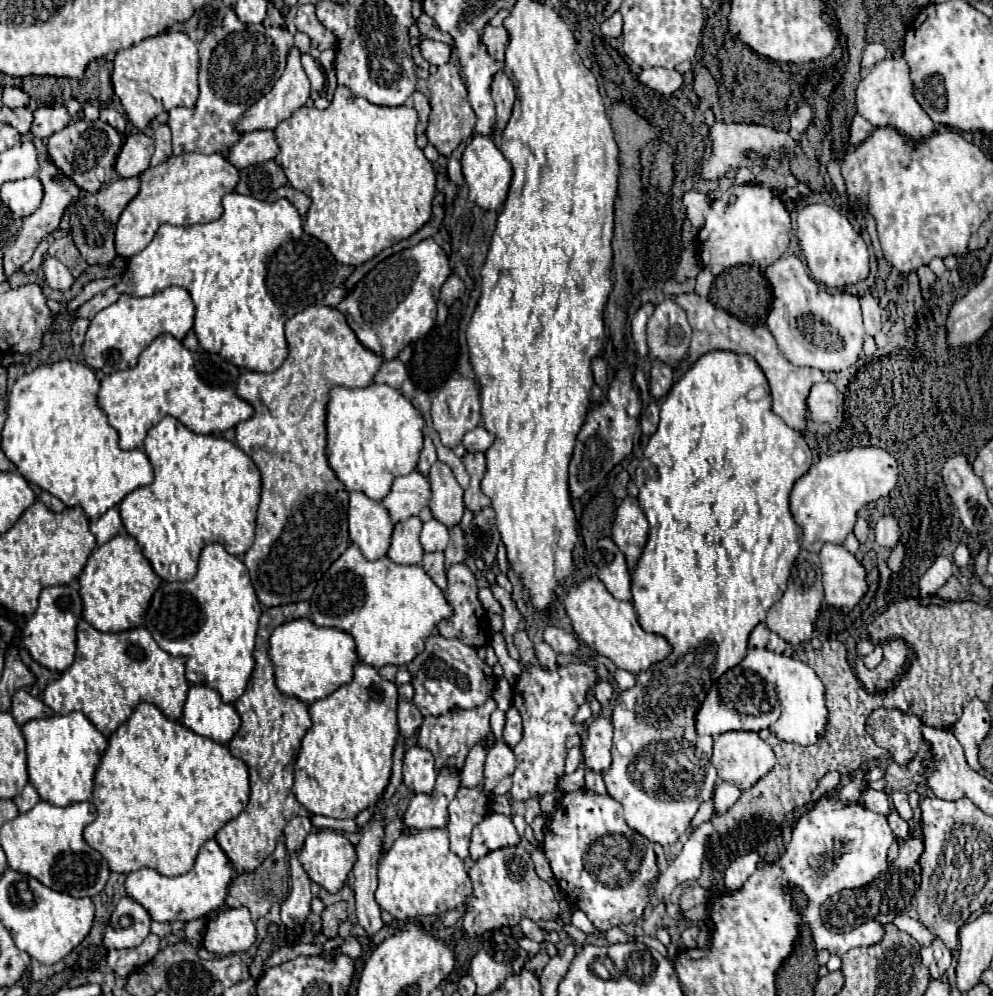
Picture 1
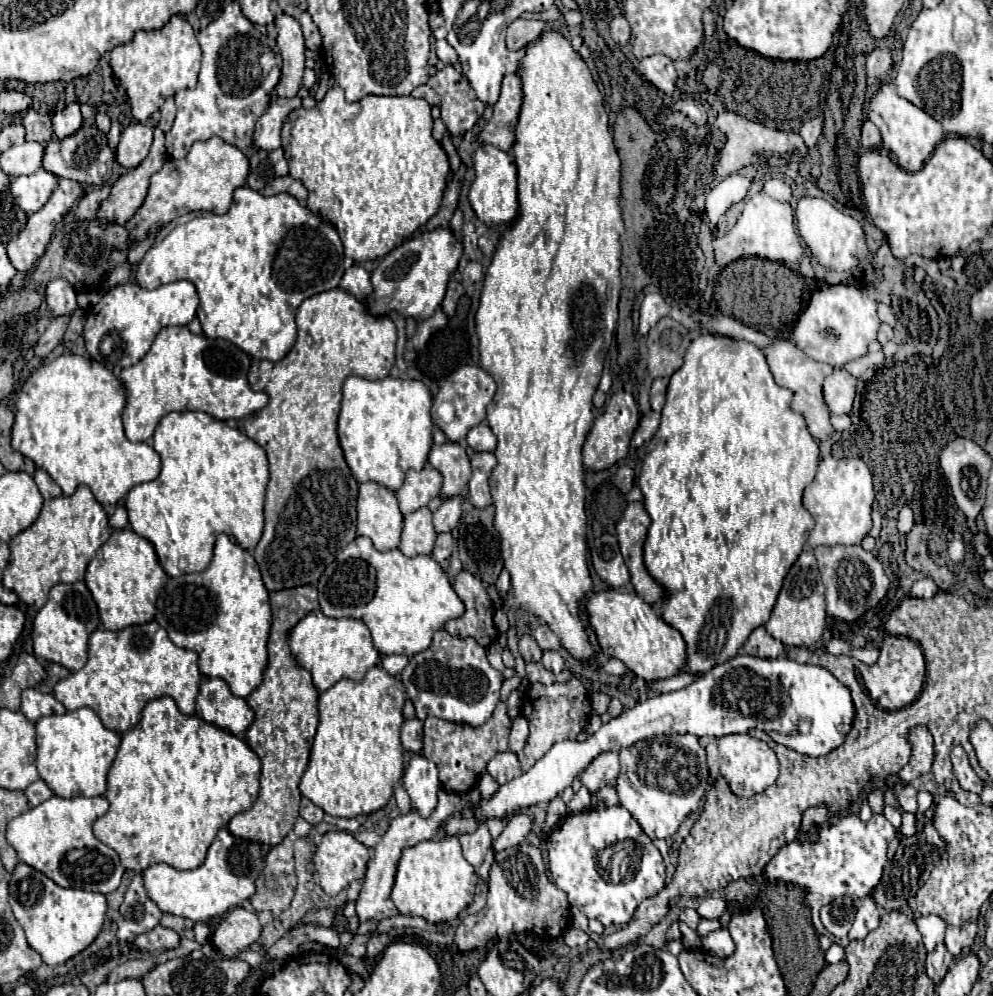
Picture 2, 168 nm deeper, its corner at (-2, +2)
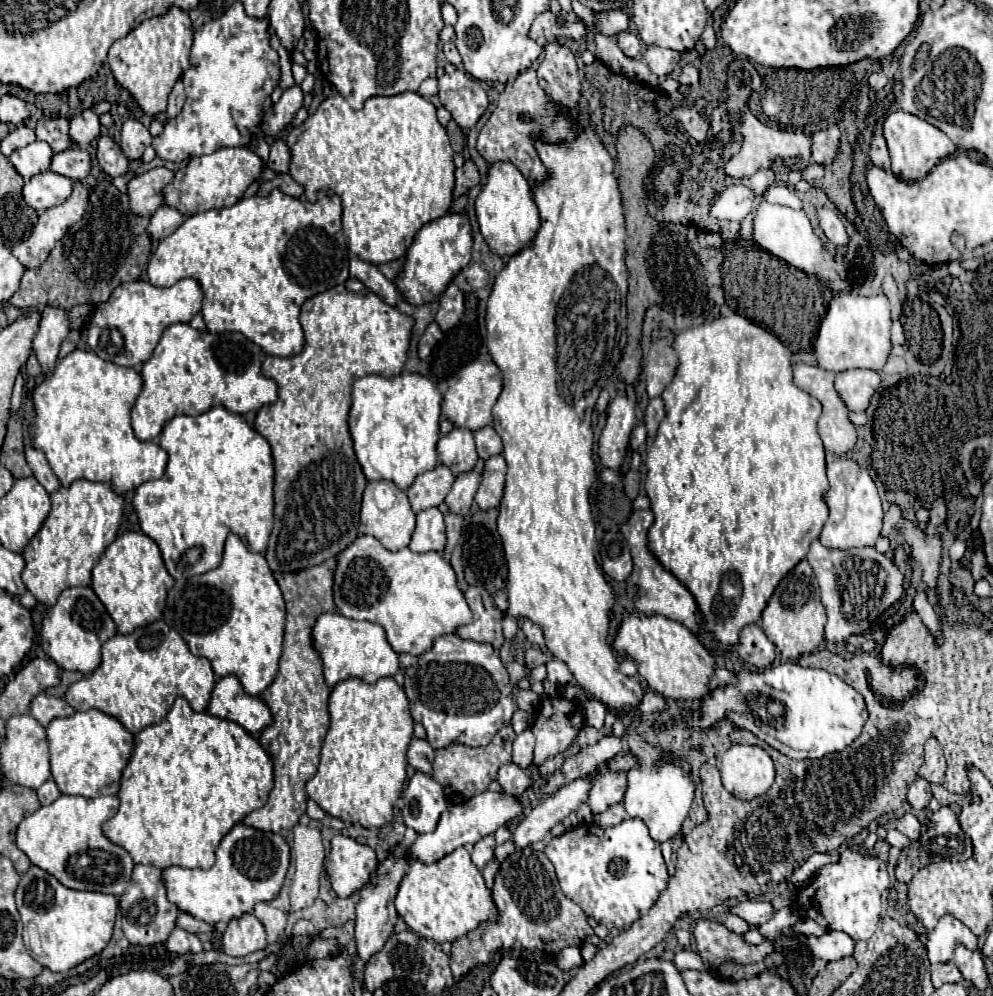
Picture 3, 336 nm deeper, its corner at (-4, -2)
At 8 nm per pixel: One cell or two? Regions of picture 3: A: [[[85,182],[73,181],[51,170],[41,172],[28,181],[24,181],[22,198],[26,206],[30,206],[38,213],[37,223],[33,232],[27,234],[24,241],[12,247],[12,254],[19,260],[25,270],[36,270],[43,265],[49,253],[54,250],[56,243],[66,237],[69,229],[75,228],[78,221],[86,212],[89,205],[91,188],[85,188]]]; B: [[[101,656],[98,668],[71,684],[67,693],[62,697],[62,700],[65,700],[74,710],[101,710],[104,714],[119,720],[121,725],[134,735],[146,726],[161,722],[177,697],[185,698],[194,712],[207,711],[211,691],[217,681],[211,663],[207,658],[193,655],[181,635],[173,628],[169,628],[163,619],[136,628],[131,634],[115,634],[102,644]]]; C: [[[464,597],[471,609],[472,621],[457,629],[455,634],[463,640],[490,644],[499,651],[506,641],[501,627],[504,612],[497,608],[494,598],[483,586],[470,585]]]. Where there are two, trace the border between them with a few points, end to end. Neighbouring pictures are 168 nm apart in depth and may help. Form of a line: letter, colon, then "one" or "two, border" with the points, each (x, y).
A: two, border (74, 181), (70, 193), (63, 201), (38, 213)
B: one
C: one

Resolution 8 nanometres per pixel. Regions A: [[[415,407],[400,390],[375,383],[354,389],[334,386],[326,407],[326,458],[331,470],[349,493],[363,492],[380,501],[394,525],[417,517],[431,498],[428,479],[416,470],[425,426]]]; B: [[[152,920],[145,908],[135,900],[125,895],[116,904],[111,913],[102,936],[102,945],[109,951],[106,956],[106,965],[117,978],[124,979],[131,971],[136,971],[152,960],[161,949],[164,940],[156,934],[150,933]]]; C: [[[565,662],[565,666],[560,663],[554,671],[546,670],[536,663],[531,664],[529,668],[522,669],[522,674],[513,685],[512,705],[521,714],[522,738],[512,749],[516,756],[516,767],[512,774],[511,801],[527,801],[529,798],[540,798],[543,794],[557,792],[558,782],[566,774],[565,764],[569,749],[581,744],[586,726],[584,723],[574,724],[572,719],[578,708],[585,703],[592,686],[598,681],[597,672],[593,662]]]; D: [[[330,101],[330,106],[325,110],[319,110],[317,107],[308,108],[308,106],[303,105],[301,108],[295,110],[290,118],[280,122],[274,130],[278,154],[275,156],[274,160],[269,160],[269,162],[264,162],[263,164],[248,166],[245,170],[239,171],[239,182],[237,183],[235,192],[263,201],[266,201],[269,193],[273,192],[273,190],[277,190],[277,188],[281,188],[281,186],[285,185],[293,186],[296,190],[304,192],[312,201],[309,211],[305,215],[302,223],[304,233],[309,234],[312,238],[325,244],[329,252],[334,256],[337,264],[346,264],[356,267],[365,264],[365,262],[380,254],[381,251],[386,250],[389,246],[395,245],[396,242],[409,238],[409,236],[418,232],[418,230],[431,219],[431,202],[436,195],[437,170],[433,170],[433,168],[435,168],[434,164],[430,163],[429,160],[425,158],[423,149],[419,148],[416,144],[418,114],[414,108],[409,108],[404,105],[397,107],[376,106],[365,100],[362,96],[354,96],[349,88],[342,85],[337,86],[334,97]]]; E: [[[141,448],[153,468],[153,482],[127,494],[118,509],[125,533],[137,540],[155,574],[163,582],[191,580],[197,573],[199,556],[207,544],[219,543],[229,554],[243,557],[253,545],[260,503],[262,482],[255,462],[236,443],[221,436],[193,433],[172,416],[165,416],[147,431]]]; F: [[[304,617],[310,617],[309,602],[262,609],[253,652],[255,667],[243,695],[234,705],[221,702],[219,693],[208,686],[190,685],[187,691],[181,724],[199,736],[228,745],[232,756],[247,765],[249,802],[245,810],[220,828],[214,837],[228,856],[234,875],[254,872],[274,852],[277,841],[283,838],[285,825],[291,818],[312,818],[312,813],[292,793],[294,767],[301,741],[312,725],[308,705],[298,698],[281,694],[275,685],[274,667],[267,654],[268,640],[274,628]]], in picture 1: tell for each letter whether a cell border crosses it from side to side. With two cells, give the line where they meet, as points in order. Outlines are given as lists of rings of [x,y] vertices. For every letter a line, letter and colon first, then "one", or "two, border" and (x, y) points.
A: two, border (415, 469), (413, 468), (406, 474), (398, 475), (392, 481), (389, 491), (379, 500)
B: two, border (149, 932), (136, 946), (109, 952)
C: one
D: two, border (273, 161), (281, 168), (288, 184)
E: one
F: two, border (234, 705), (234, 709), (240, 719), (240, 724), (228, 744)

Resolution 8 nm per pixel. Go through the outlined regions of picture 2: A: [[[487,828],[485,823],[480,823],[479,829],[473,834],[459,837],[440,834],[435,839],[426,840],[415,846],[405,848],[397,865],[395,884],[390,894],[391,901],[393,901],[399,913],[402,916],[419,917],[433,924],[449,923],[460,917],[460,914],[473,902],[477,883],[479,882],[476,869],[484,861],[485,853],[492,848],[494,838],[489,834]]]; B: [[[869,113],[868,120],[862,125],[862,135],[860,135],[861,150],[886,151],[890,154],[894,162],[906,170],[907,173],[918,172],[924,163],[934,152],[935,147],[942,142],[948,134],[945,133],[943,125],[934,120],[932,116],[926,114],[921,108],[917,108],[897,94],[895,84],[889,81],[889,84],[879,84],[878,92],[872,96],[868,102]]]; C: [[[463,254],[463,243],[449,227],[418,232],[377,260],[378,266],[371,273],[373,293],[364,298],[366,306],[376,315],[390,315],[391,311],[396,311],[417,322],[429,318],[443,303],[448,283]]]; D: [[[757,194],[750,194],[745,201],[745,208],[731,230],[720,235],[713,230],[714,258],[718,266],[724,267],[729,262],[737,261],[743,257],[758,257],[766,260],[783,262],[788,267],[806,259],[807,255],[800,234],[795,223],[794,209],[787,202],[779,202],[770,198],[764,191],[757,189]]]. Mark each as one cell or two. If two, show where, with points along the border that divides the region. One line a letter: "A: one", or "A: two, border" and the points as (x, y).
A: two, border (458, 837), (462, 856), (475, 869)
B: two, border (869, 119), (879, 131), (882, 148)
C: one
D: one

